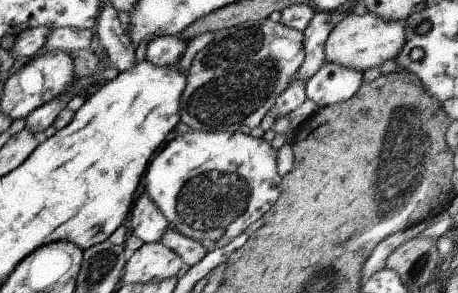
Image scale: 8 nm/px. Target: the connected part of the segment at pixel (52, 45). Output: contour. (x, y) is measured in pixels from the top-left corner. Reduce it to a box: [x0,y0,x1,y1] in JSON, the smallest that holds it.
[37,28,93,55]

